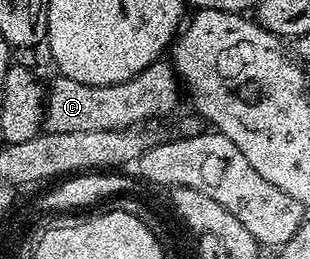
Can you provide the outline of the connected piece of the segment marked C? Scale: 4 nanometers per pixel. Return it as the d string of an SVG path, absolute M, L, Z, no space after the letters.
M168 62L154 63L126 82L106 86L74 82L74 78L59 74L53 76L53 80L46 84L44 128L58 134L86 130L132 130L147 125L144 124L147 120L170 115L180 100L180 92L182 96L181 81L175 68Z

